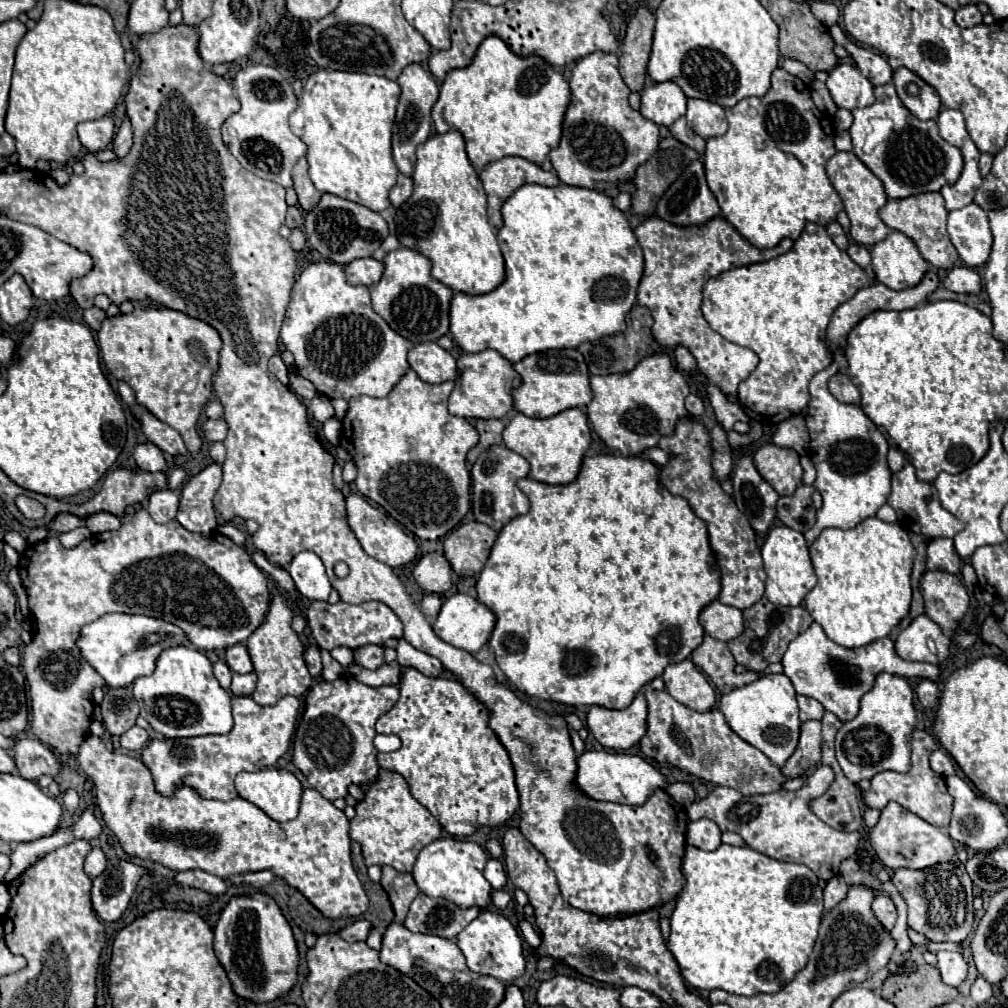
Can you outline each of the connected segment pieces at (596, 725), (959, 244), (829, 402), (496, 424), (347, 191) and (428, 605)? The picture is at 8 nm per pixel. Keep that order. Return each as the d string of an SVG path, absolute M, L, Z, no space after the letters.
M638 694L624 710L592 706L588 712L588 728L604 748L628 750L646 734L646 716L646 698Z
M978 204L952 210L948 214L948 234L966 266L982 266L988 262L992 232L988 216Z
M838 354L834 364L810 380L806 426L810 432L810 460L818 474L814 488L822 494L822 508L818 510L816 524L804 534L808 546L812 546L824 528L854 528L864 518L876 516L878 508L886 504L890 494L892 472L886 460L890 448L888 440L860 406L842 404L828 390L828 378L844 368L846 358L844 354Z
M476 420L476 430L480 434L480 442L468 452L468 462L474 464L478 454L482 450L486 450L488 446L494 444L502 444L502 430L504 430L504 422L502 420Z
M326 70L310 74L300 104L290 114L290 128L308 146L310 178L320 192L360 202L376 212L390 206L388 192L398 174L390 146L398 96L398 84L384 76Z
M426 594L424 600L420 602L422 612L424 612L426 618L430 618L430 620L436 618L436 614L440 612L440 606L442 606L442 600L440 600L436 594Z

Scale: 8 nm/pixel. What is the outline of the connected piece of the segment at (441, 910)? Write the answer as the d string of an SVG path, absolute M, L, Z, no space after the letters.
M418 894L408 910L404 926L410 932L434 934L454 940L478 914L478 908L462 910L444 898L430 898L426 894Z

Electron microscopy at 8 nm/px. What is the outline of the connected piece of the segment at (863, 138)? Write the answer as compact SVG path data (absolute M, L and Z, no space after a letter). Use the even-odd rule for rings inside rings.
M894 84L874 86L874 96L876 102L872 106L856 108L852 112L854 124L848 132L852 138L852 152L880 178L888 198L902 200L954 184L960 178L964 160L956 146L940 138L936 122L914 118L898 100ZM868 144L874 144L874 148L866 150Z

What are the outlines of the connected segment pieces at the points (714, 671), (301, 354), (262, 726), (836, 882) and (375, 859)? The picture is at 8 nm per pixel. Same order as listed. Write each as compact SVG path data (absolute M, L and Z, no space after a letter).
M708 634L704 636L704 642L692 652L692 662L714 682L720 694L728 694L734 688L740 688L758 680L756 672L746 672L744 676L736 674L734 672L736 662L726 642L720 642Z
M316 262L310 264L292 288L290 306L286 310L286 318L280 330L280 340L288 352L292 352L296 360L296 370L300 376L310 380L316 390L328 398L344 398L352 396L374 396L384 398L396 386L396 382L408 372L408 352L412 350L412 342L396 334L370 306L370 290L366 286L352 286L346 282L342 266L334 262Z
M234 696L234 728L226 736L150 740L142 750L142 762L150 768L156 790L164 796L172 796L182 784L196 788L200 796L208 800L232 800L238 796L234 788L234 778L238 772L256 772L274 766L276 760L288 752L300 716L300 706L300 698L294 696L284 696L274 706L260 706L250 696Z
M836 876L832 880L828 880L826 888L824 888L824 906L826 910L832 910L838 902L842 902L848 894L848 884L844 884L842 876Z
M380 770L380 776L374 784L362 788L364 800L356 806L356 818L350 820L350 838L358 840L362 846L362 856L366 866L392 866L398 872L410 872L418 852L442 836L438 820L410 794L408 782L388 770Z

